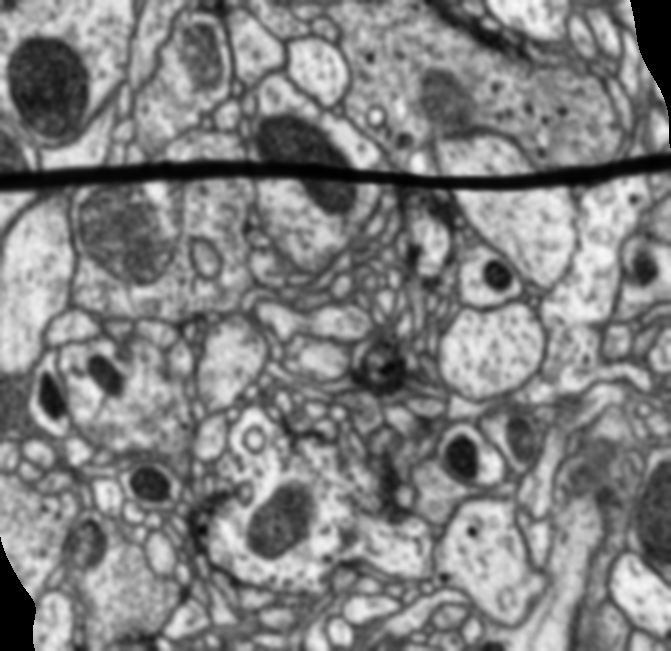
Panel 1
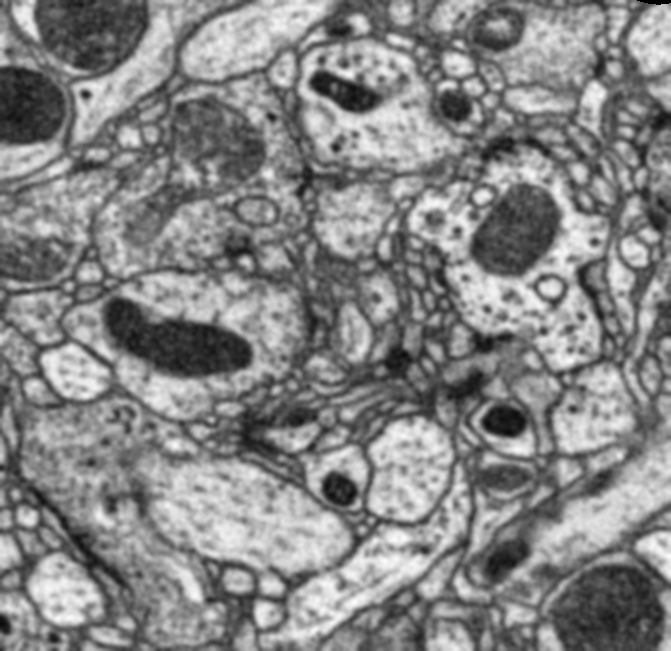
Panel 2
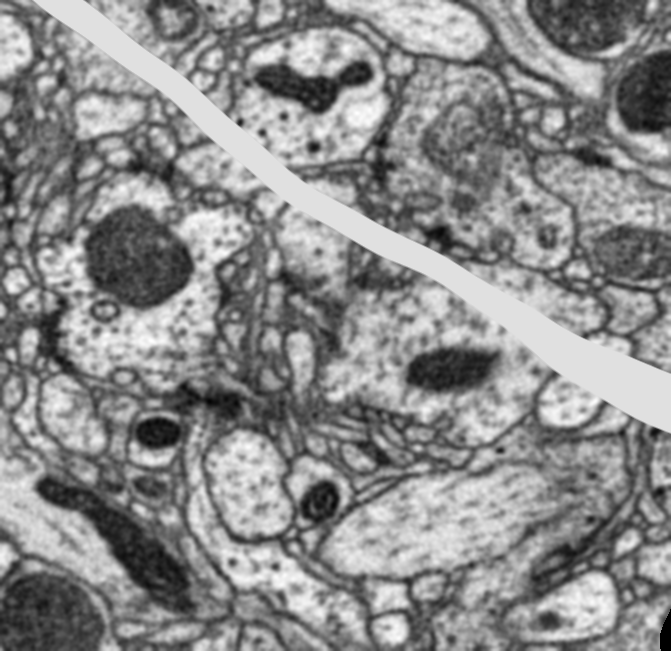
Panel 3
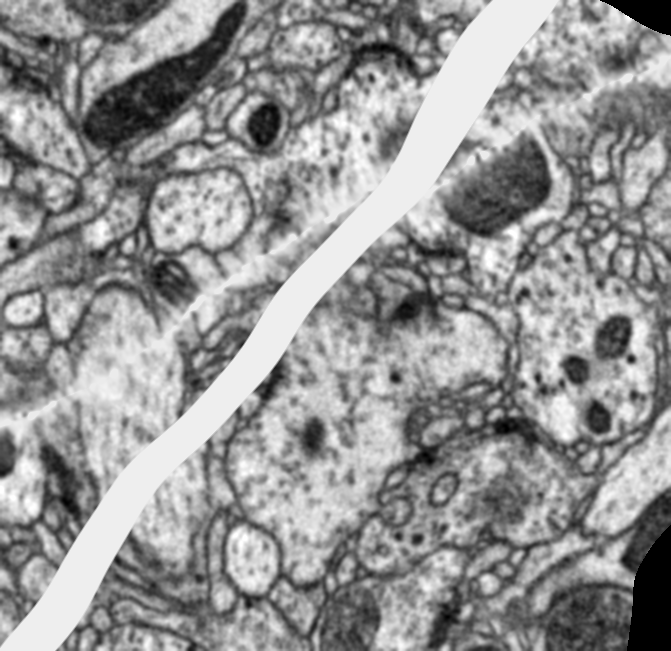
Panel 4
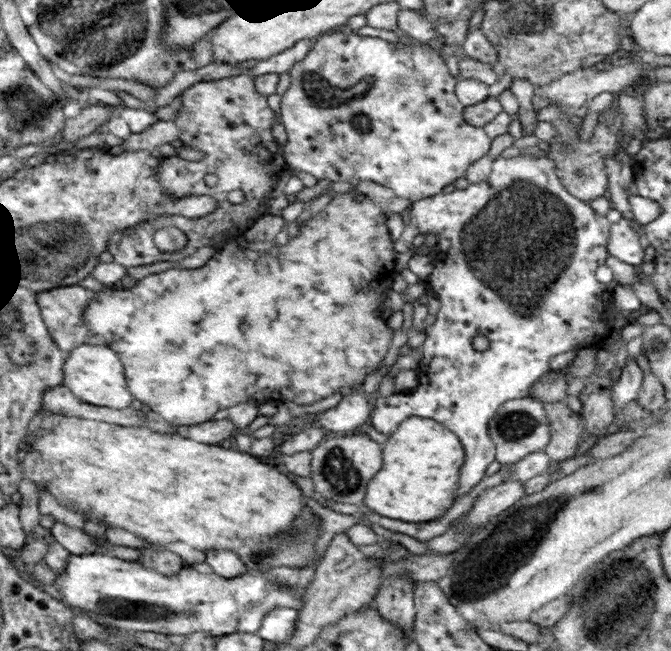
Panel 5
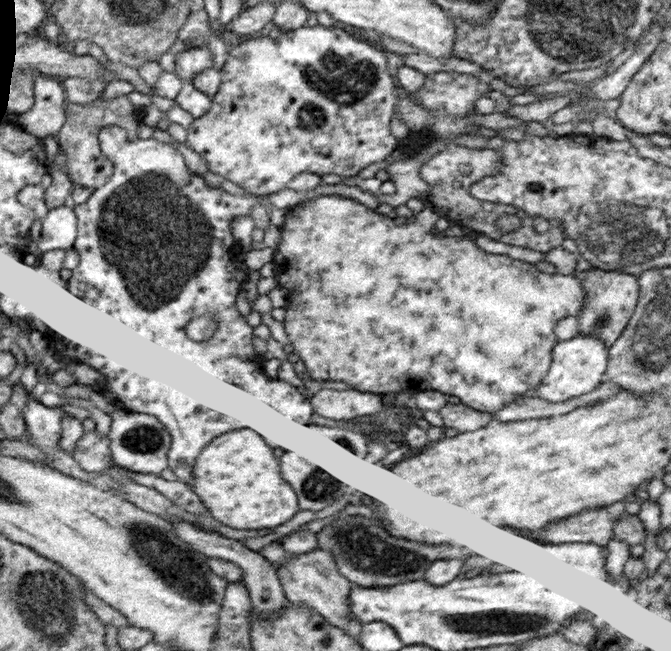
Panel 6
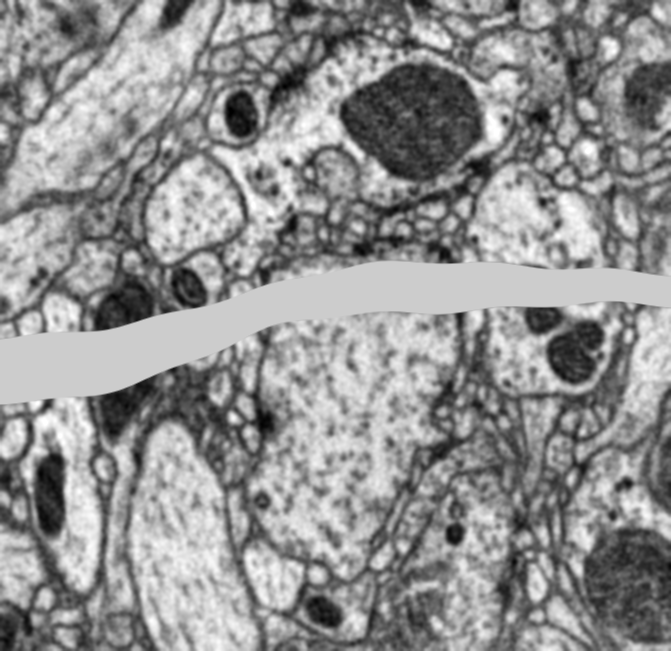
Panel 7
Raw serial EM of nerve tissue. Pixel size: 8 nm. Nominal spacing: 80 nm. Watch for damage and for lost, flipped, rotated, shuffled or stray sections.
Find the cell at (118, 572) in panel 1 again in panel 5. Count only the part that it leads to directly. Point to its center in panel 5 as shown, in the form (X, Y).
(543, 32)

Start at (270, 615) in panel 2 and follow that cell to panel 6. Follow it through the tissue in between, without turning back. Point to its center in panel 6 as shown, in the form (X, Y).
(376, 638)

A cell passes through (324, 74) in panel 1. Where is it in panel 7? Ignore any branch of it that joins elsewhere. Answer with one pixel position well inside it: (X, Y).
(277, 582)

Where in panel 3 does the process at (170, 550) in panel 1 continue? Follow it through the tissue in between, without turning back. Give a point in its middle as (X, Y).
(96, 116)

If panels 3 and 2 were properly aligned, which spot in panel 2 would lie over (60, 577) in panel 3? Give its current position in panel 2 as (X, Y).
(601, 564)

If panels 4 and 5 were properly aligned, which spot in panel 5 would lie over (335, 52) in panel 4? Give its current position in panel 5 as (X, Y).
(597, 368)

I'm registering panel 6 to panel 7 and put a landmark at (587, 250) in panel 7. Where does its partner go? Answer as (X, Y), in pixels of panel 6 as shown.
(277, 64)

